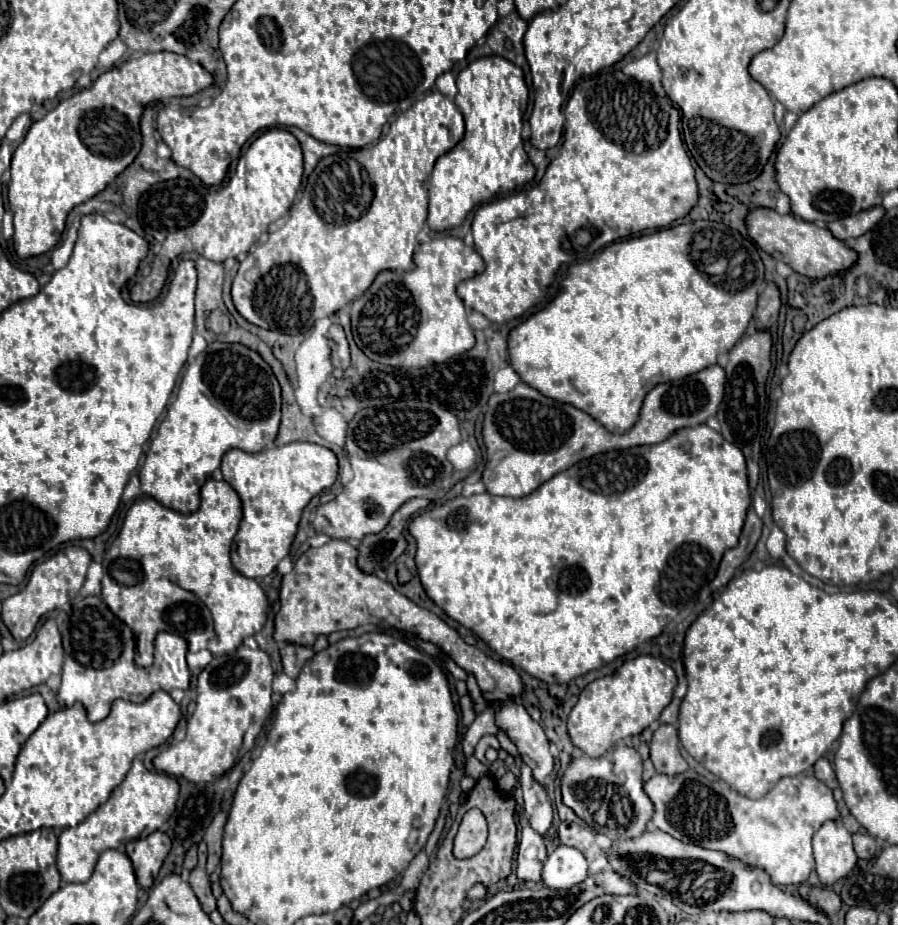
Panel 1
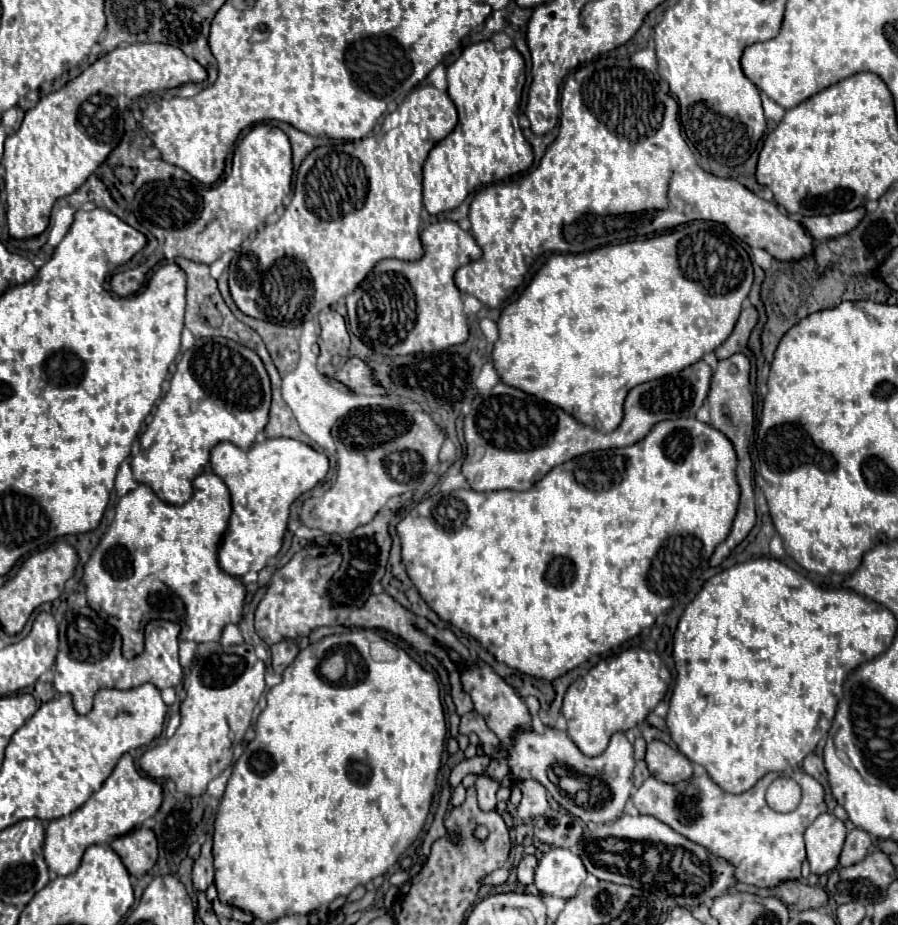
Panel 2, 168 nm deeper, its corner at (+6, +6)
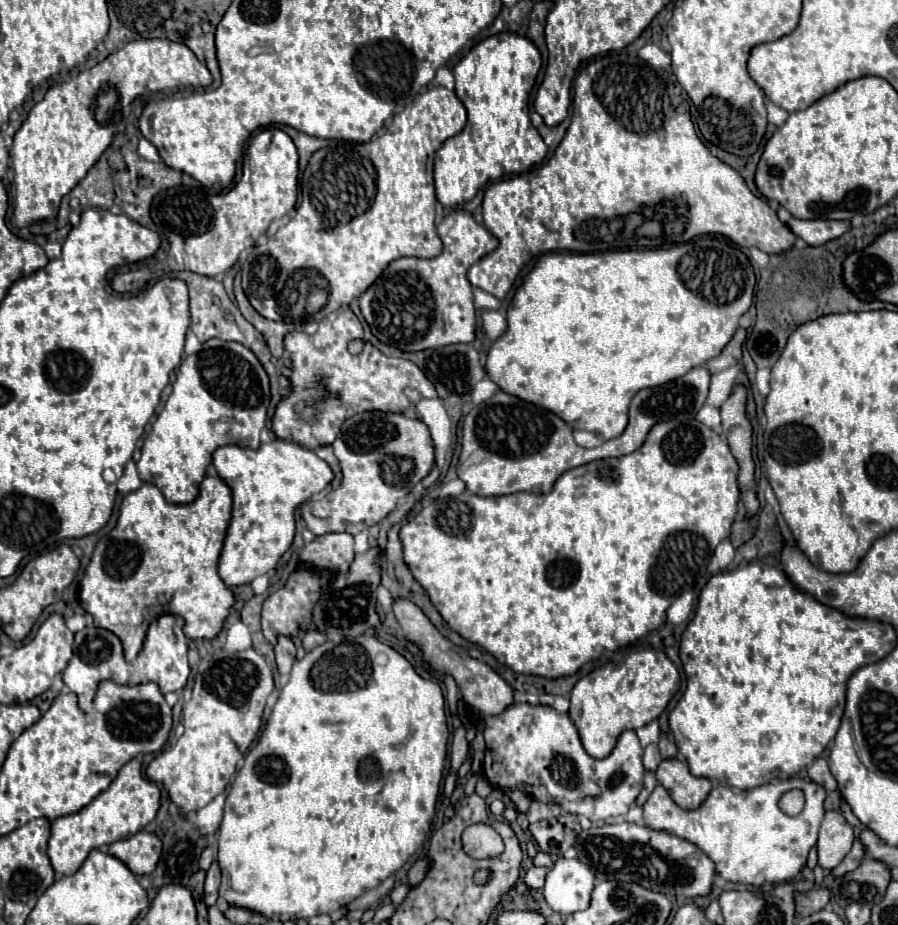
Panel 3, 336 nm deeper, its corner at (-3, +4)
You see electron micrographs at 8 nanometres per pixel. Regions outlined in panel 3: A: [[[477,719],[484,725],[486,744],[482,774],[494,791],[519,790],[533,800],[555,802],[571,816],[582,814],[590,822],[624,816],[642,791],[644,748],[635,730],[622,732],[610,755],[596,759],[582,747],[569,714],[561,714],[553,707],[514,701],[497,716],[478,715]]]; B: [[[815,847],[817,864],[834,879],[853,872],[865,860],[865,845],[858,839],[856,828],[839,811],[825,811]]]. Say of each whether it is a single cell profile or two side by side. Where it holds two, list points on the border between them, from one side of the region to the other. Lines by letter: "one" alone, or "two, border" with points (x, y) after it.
A: one
B: two, border (857, 837), (845, 856), (828, 871)

